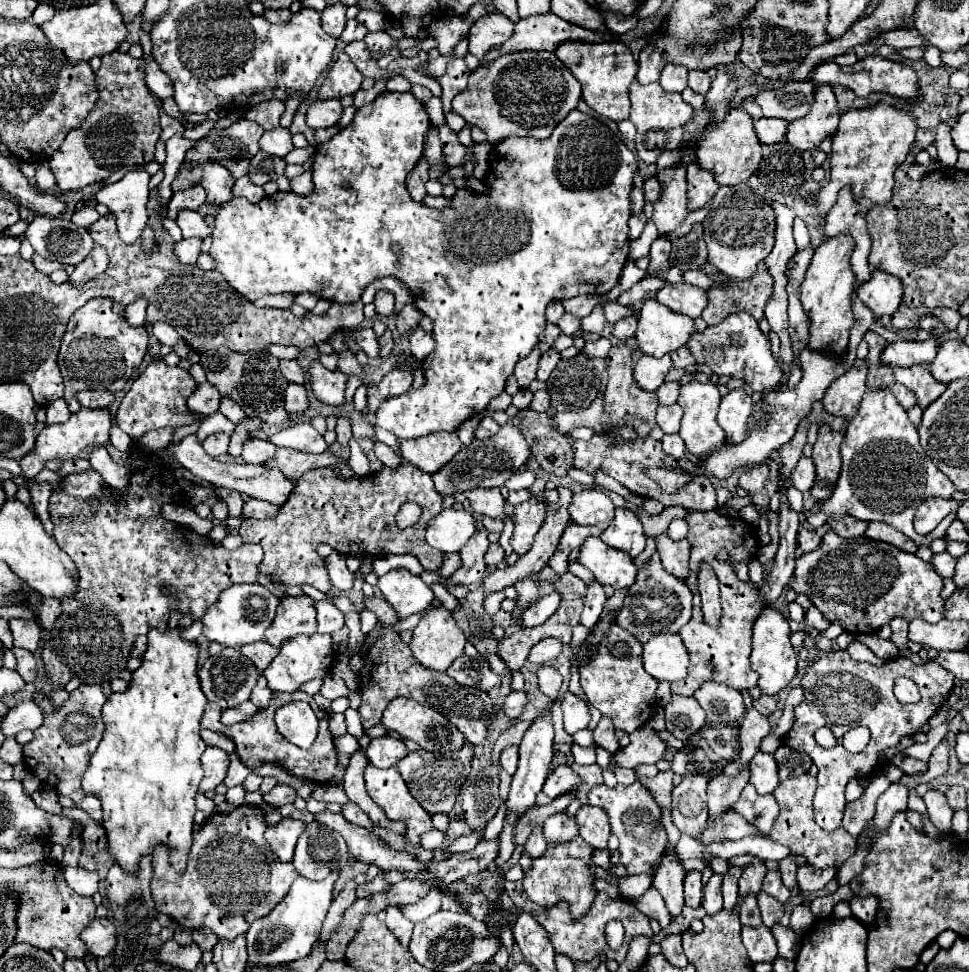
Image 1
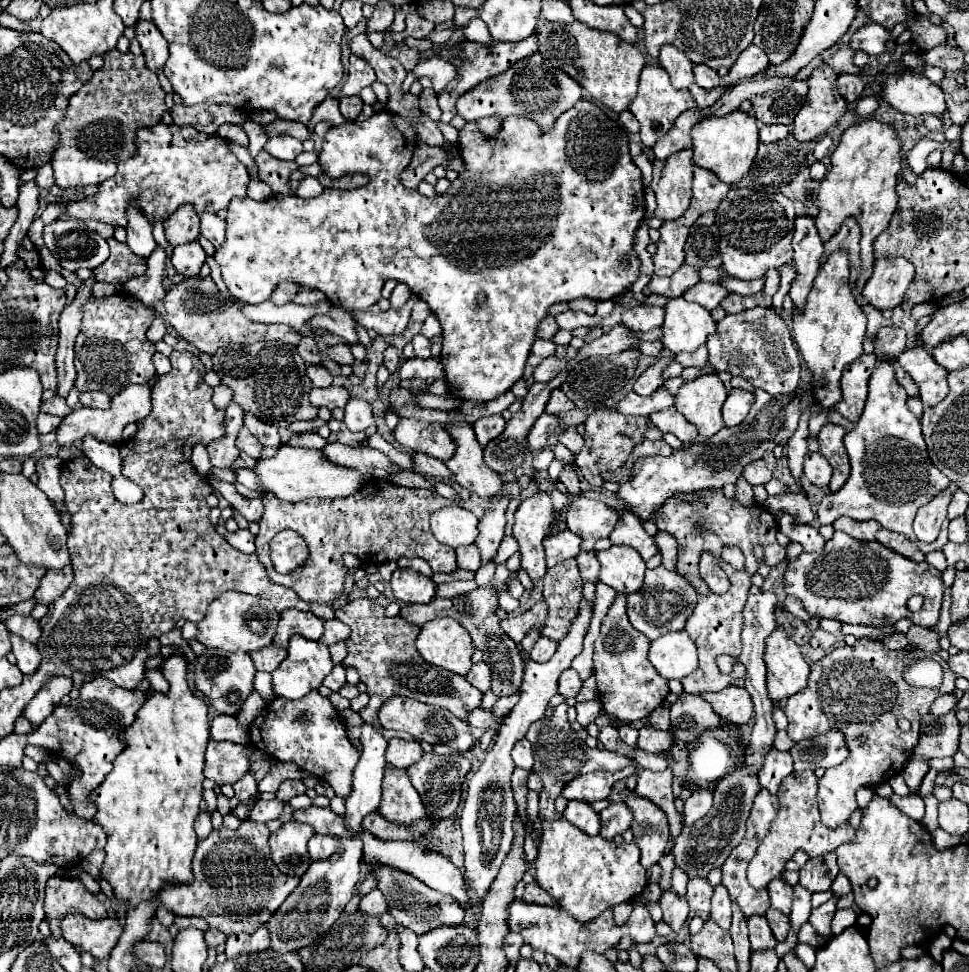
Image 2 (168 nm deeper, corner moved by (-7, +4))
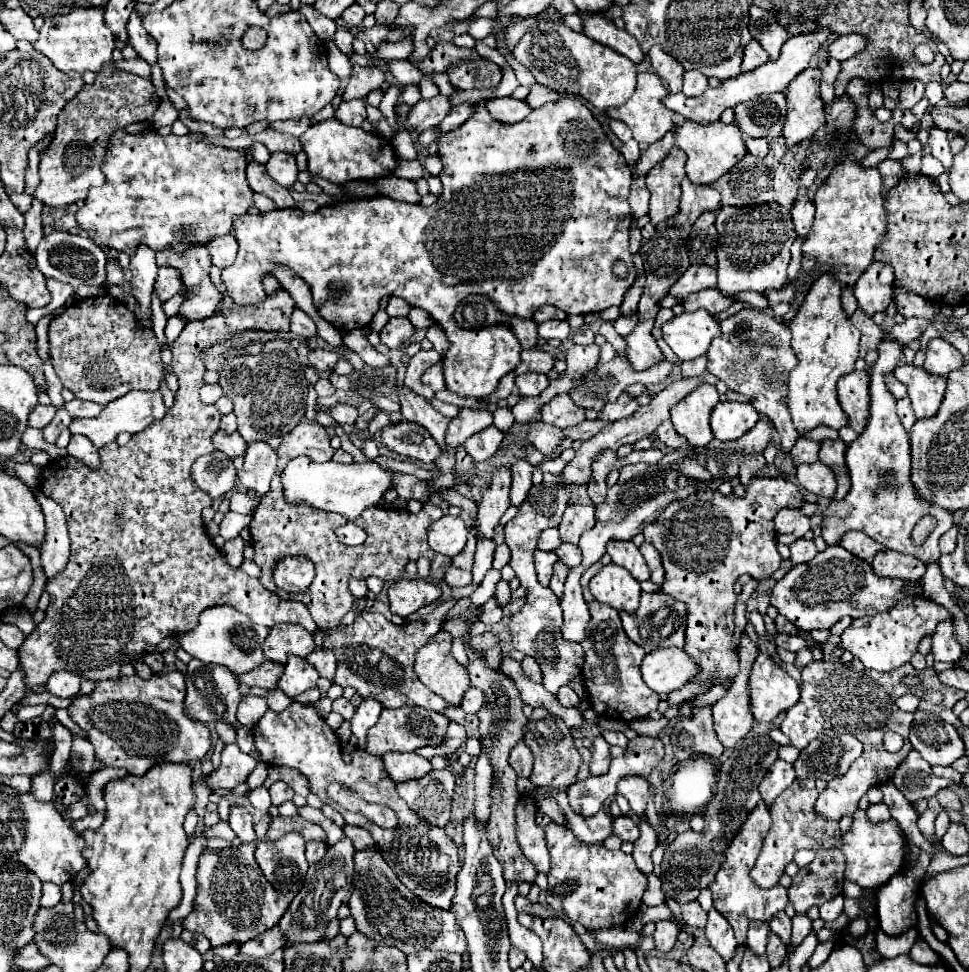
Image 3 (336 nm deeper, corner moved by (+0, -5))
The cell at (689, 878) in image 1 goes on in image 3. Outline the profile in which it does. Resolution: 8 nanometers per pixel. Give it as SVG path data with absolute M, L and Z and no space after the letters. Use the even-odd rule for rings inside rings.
M691 900L691 902L685 902L681 906L681 918L687 926L693 926L693 928L705 928L705 922L707 922L707 912L699 906L697 900Z

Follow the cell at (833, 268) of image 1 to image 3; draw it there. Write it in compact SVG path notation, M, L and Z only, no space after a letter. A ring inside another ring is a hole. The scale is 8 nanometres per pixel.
M821 274L805 294L793 320L787 324L793 340L791 348L799 358L799 364L789 374L789 412L799 434L815 426L841 428L847 424L837 402L837 380L855 370L855 360L859 356L861 332L853 326L849 316L841 308L841 282L833 274Z

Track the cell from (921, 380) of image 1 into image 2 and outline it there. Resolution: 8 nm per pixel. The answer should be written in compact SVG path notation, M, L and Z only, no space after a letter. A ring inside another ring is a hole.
M922 347L908 349L898 355L898 363L920 387L920 399L926 407L938 405L948 395L948 371L934 361L930 351Z

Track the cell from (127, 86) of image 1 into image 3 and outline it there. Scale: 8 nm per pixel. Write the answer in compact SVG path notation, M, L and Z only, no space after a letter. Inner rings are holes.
M111 62L105 64L97 72L95 82L85 84L59 114L53 140L39 154L41 184L35 192L35 198L47 206L69 206L77 200L85 200L89 188L103 184L101 164L105 160L105 152L109 150L107 146L113 132L139 120L151 120L157 106L159 96L155 94L151 80L117 70Z

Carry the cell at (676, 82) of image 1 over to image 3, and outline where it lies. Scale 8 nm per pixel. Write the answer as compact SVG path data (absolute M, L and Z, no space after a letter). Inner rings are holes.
M653 46L649 50L649 58L651 58L651 64L653 64L657 76L667 82L669 92L673 92L673 94L681 92L683 66L679 62L675 62L675 58L671 58L669 54L665 54L659 46Z

